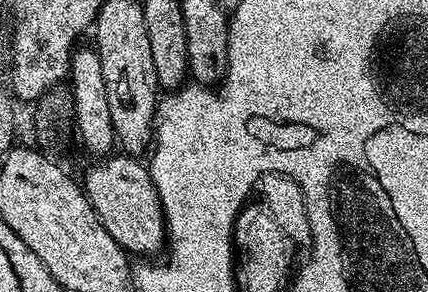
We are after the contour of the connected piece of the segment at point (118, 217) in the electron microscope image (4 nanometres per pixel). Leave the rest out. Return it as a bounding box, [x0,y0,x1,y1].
[81,155,167,254]

